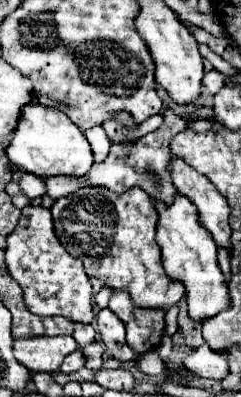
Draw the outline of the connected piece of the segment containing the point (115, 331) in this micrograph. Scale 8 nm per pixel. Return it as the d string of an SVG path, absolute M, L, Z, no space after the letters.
M102 309L96 315L96 327L98 327L98 333L100 333L104 345L108 347L108 351L114 359L132 361L138 357L126 343L124 323L120 323L120 319L116 315L112 315L110 309Z

